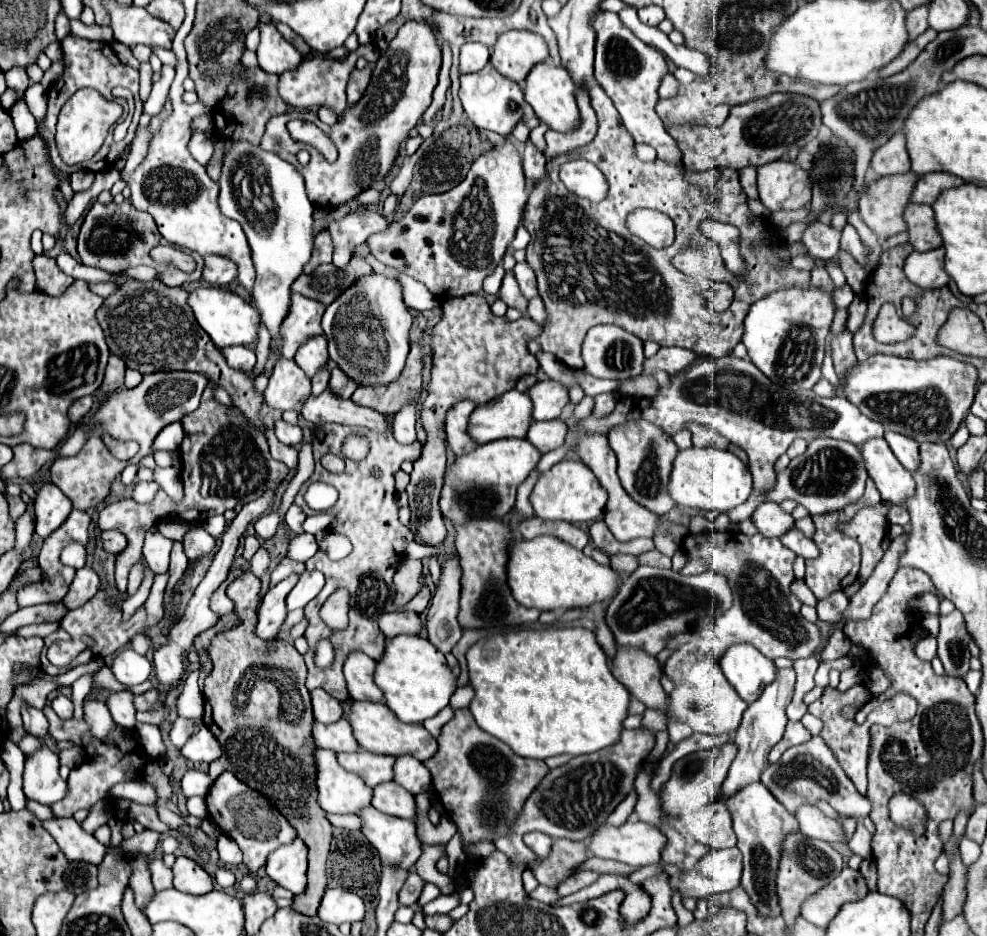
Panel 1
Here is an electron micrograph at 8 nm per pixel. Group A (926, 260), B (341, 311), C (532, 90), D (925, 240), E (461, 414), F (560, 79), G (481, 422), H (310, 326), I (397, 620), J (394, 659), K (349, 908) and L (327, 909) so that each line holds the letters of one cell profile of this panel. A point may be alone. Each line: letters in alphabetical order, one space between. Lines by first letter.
A
B
C F
D
E
G
H
I
J
K L

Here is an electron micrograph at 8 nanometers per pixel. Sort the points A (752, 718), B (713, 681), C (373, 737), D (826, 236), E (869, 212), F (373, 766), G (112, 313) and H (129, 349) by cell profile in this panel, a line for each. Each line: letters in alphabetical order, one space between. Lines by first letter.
A
B
C
D
E
F
G H

